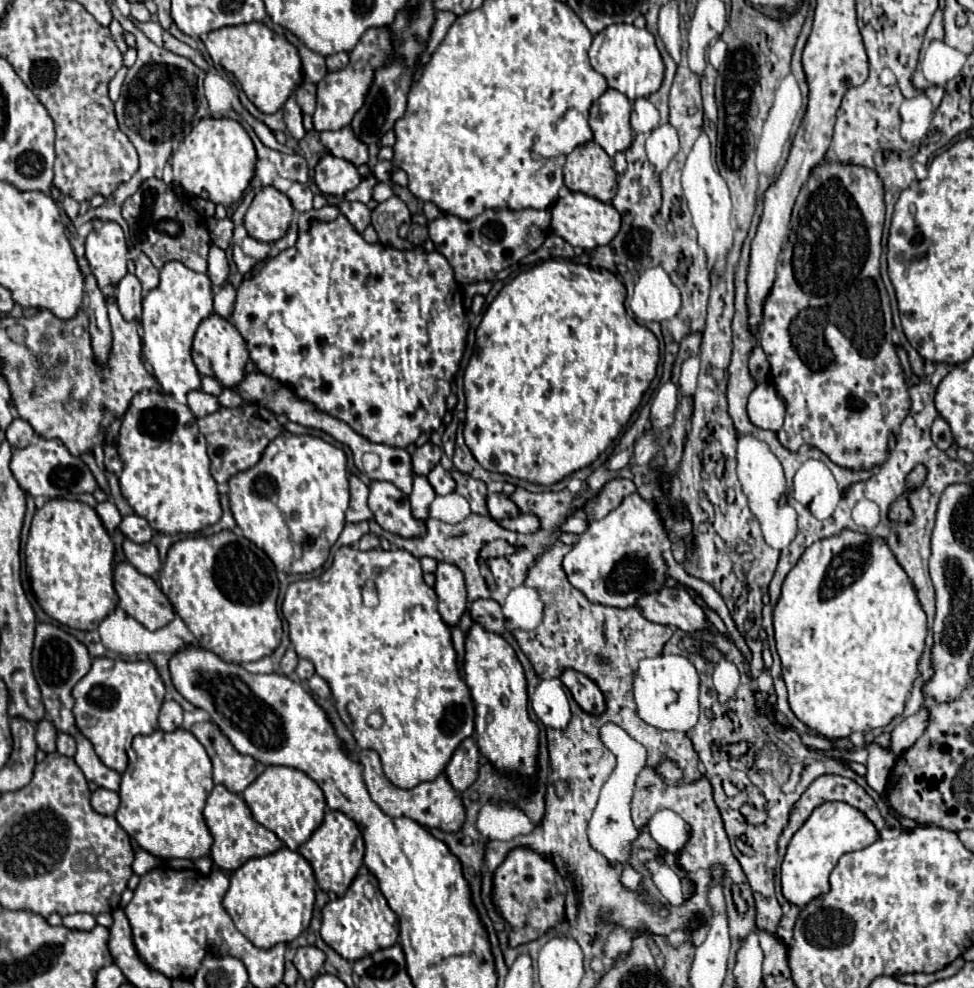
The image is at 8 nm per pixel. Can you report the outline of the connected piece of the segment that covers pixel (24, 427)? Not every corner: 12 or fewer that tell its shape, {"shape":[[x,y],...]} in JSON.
{"shape":[[15,419],[7,441],[17,449],[27,447],[37,433],[25,419]]}

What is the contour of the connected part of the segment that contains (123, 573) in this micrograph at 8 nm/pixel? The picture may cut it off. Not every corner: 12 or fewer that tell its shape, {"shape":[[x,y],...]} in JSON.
{"shape":[[131,563],[115,567],[121,609],[155,631],[175,619],[157,583]]}

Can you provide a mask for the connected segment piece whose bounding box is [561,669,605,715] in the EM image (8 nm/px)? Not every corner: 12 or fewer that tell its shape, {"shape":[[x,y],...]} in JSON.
{"shape":[[583,673],[561,675],[585,713],[601,715],[605,697]]}

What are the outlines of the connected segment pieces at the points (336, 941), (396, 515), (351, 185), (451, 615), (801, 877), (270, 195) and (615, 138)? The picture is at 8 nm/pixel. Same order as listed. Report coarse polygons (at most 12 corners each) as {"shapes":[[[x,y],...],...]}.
{"shapes":[[[369,871],[323,907],[321,937],[357,961],[391,947],[399,919]],[[393,483],[369,485],[375,521],[401,537],[423,535],[409,497]],[[333,155],[315,167],[323,195],[343,197],[361,183],[357,167]],[[437,563],[439,613],[455,625],[467,607],[463,573]],[[851,805],[811,813],[789,841],[783,897],[797,907],[829,891],[843,853],[877,839]],[[263,187],[245,213],[257,241],[287,233],[293,205],[275,187]],[[607,89],[591,107],[595,141],[613,157],[631,145],[631,103]]]}

